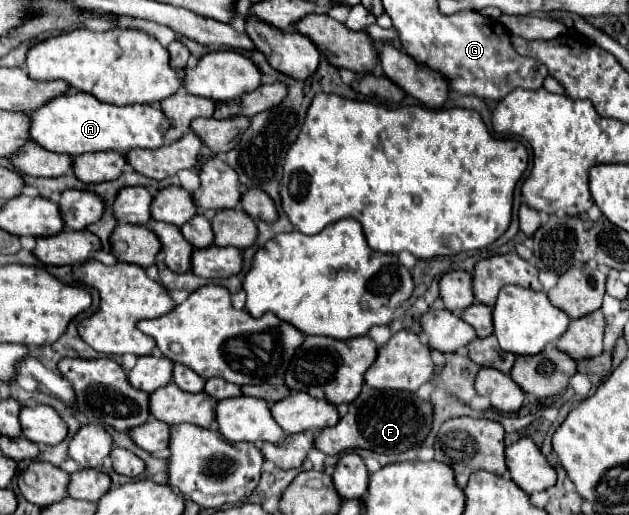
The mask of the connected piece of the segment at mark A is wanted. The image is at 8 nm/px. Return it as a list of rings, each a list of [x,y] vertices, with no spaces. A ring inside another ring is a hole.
[[[69,91],[53,101],[45,103],[41,109],[31,111],[31,139],[43,149],[55,153],[77,153],[89,151],[119,151],[127,153],[129,149],[157,149],[165,143],[165,131],[169,129],[169,119],[161,109],[151,105],[109,105],[97,101],[91,93]]]

